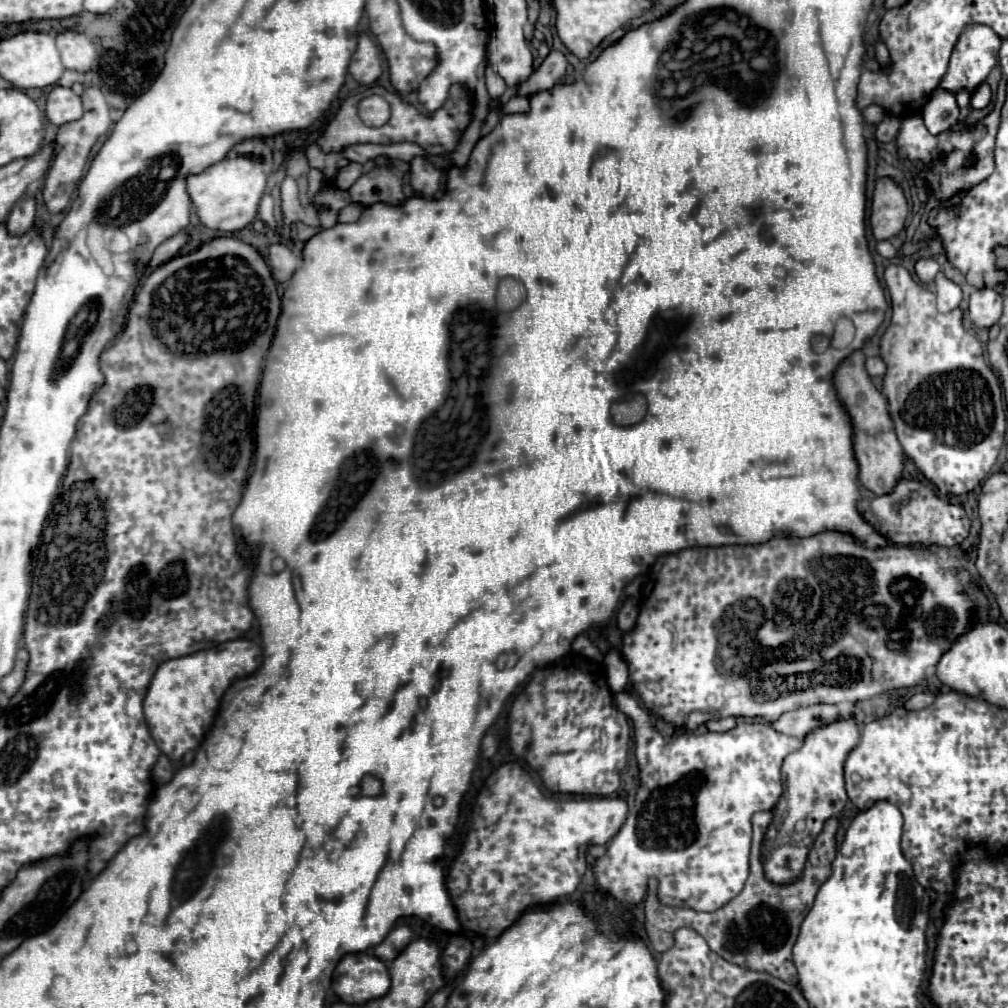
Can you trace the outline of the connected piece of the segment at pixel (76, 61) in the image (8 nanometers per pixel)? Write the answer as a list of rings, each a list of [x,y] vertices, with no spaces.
[[[64,31],[56,37],[56,45],[62,57],[62,65],[66,69],[72,69],[78,73],[92,71],[96,61],[96,47],[86,35]]]

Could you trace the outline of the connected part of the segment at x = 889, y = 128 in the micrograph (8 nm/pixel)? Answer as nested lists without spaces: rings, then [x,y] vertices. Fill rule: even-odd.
[[[886,115],[876,127],[876,139],[882,141],[882,143],[894,141],[894,137],[898,135],[898,129],[900,129],[900,119],[892,117],[892,115]]]

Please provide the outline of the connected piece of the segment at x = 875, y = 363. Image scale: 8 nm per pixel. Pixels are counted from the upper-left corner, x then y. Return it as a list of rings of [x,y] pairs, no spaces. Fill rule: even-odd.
[[[868,357],[866,359],[866,371],[870,373],[870,377],[882,377],[886,371],[886,365],[882,363],[880,357]]]

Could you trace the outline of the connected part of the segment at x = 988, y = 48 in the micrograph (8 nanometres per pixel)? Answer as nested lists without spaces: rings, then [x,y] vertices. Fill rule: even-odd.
[[[968,25],[968,27],[960,33],[958,43],[954,45],[948,71],[946,71],[940,87],[948,89],[948,91],[952,91],[952,93],[958,93],[960,89],[974,91],[974,89],[986,79],[986,75],[992,71],[992,67],[996,65],[1000,41],[1002,41],[1002,39],[1000,39],[988,25]]]

